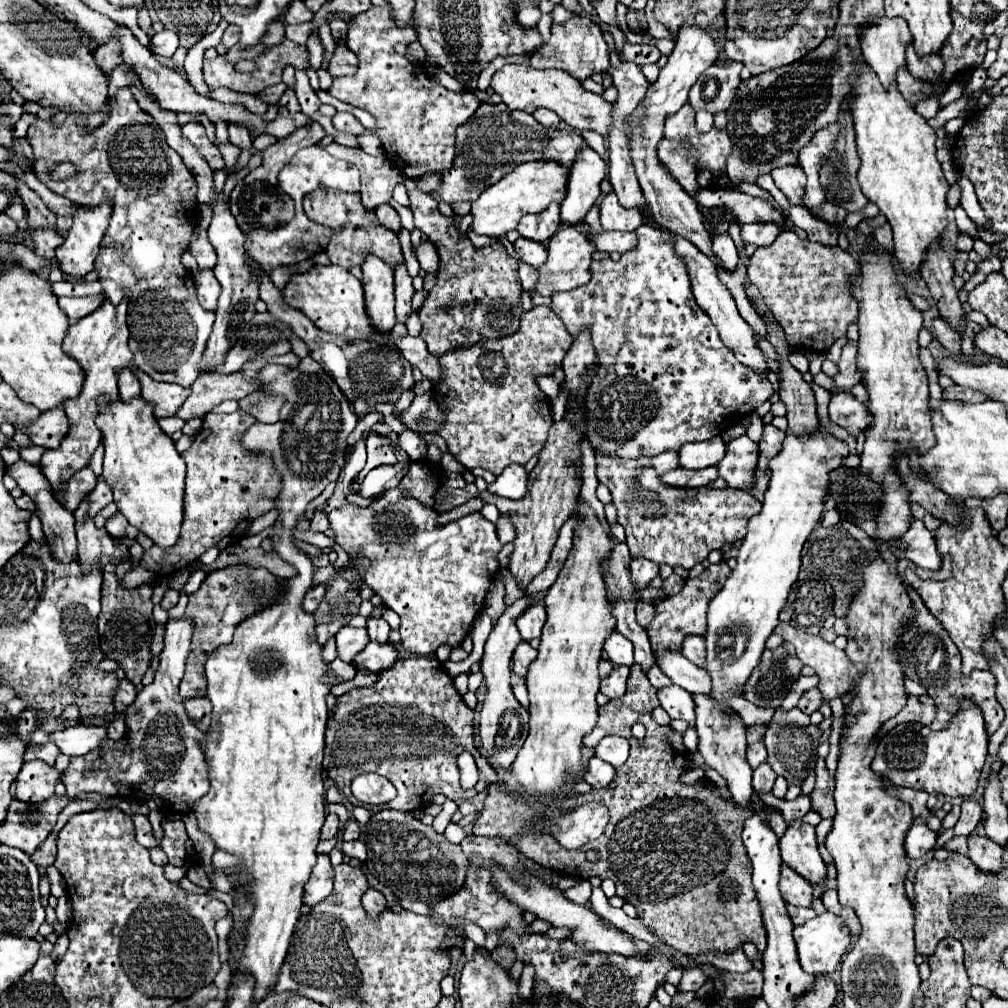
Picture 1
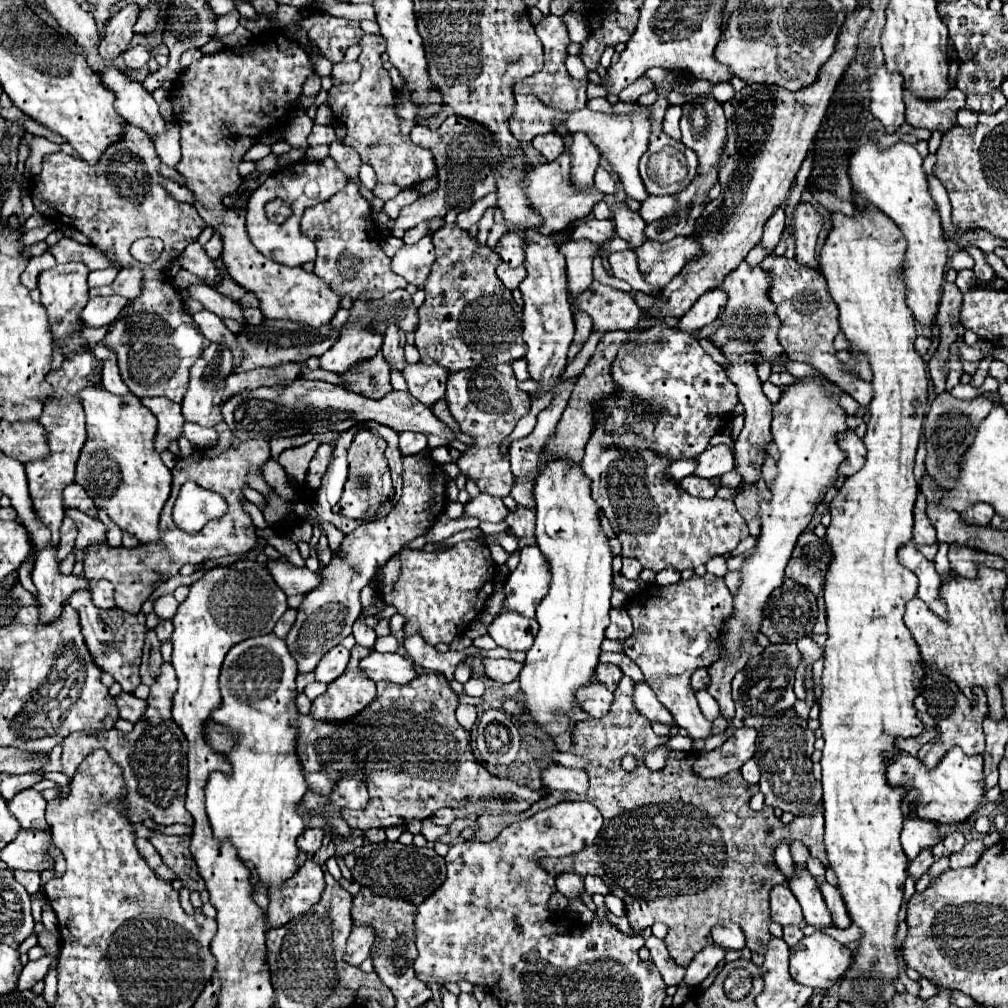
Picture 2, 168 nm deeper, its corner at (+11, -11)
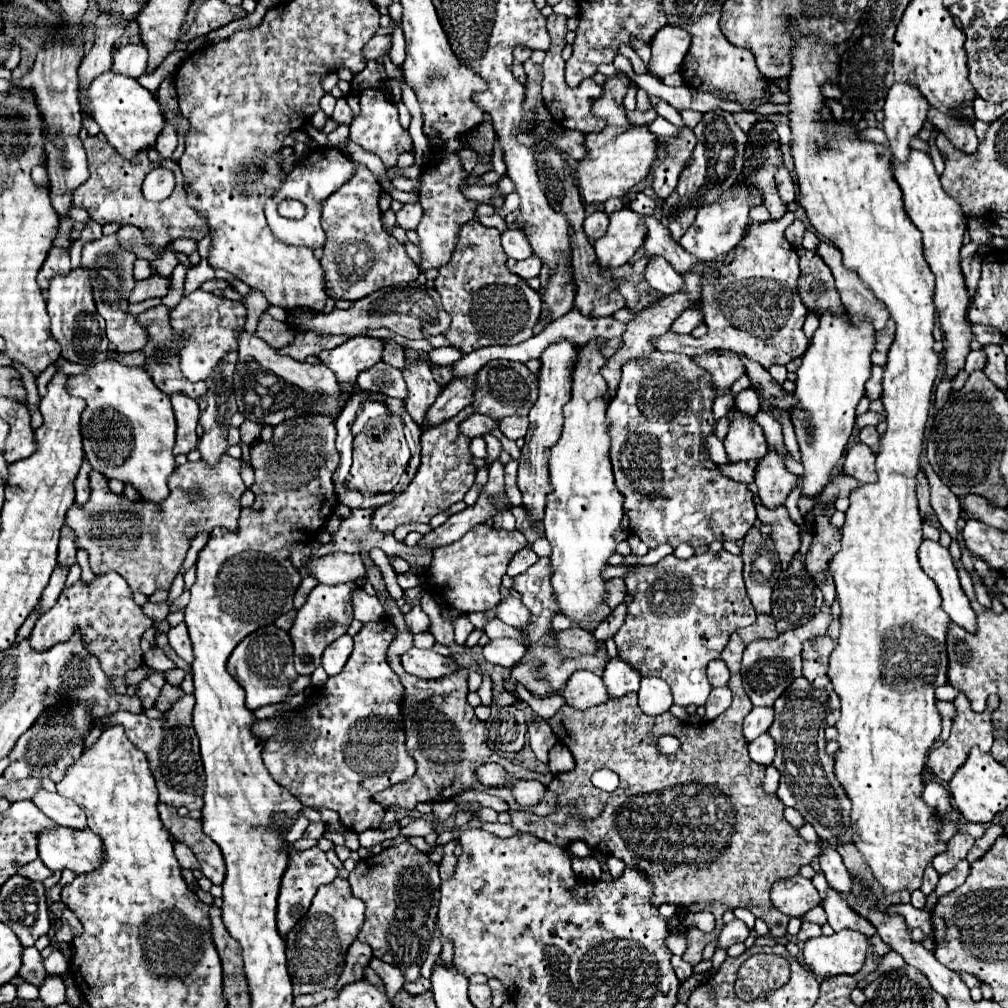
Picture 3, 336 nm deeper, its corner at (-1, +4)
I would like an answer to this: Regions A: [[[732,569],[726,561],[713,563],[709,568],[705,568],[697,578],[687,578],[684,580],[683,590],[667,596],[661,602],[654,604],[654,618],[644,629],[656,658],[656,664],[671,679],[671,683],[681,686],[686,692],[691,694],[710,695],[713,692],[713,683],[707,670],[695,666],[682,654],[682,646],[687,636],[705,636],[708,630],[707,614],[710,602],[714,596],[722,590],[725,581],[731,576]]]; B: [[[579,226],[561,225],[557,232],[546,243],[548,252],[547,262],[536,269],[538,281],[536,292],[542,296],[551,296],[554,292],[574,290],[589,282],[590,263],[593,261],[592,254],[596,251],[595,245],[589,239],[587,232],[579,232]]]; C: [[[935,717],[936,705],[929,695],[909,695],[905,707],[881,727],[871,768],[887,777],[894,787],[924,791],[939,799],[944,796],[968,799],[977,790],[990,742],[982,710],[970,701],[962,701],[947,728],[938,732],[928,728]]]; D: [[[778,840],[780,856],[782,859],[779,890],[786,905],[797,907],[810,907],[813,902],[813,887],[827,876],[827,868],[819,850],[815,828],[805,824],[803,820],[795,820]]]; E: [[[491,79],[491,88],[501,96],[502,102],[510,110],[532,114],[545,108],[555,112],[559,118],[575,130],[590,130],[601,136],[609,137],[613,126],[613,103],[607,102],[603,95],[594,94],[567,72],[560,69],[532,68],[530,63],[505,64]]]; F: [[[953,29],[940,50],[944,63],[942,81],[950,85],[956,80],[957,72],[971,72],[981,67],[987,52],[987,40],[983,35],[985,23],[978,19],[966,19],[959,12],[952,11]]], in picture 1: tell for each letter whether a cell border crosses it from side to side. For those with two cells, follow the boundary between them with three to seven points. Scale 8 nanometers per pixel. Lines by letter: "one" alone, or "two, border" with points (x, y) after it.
A: two, border (681, 652), (664, 649), (654, 653)
B: one
C: two, border (927, 727), (915, 722), (901, 723), (880, 737)
D: two, border (782, 863), (786, 863), (814, 886)
E: one
F: one

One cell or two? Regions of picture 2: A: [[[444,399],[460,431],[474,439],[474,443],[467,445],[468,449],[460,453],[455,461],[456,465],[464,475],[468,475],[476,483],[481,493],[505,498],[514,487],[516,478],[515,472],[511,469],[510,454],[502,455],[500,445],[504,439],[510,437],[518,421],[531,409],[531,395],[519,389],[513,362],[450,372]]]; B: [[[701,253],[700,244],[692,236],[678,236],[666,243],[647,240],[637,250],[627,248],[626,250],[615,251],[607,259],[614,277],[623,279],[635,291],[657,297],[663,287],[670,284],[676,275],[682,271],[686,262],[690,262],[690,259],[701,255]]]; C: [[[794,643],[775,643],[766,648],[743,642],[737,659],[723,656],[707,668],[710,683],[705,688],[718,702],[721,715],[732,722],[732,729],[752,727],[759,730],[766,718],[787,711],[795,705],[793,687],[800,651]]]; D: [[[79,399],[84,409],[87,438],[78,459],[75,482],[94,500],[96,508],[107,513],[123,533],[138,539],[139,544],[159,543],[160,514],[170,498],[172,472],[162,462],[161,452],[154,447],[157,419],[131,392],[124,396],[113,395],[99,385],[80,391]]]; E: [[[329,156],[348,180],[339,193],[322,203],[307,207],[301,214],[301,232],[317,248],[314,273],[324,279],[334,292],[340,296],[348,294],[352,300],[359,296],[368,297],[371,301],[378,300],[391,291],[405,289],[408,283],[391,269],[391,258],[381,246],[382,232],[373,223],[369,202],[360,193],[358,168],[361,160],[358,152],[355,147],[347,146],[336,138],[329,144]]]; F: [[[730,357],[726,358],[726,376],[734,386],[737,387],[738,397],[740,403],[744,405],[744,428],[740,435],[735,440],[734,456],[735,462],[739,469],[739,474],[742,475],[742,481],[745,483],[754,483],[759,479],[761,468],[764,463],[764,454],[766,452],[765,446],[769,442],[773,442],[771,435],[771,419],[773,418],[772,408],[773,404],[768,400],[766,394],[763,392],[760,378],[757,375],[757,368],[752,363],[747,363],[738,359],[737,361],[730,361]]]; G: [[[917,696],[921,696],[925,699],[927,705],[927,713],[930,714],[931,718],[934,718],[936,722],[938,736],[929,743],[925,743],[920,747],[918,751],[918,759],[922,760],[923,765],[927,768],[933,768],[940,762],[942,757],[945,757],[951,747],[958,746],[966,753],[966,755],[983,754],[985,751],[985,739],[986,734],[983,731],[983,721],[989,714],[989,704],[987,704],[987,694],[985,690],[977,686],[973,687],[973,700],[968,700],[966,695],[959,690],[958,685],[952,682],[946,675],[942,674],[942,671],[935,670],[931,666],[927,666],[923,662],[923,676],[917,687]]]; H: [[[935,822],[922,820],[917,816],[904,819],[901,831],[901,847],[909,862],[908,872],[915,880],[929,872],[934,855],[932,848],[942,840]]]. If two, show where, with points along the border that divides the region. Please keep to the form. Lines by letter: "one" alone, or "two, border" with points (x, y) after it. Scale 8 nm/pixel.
A: one
B: two, border (635, 250), (637, 269), (640, 274), (649, 284), (660, 290)
C: two, border (764, 648), (761, 653), (754, 655), (731, 678), (730, 693), (734, 714), (730, 719)
D: one
E: one
F: one
G: one
H: two, border (931, 848), (926, 847), (909, 862)

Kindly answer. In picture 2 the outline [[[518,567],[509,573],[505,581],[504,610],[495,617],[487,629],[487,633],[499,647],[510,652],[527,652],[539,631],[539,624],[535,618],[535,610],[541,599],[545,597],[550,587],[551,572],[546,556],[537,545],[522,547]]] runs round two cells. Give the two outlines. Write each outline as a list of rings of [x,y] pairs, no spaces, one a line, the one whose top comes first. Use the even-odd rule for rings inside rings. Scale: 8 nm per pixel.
[[[537,545],[522,547],[519,563],[504,580],[503,609],[535,618],[536,607],[550,587],[550,565]]]
[[[503,610],[495,617],[487,633],[499,647],[510,652],[527,652],[539,631],[536,618],[523,617],[516,612]]]

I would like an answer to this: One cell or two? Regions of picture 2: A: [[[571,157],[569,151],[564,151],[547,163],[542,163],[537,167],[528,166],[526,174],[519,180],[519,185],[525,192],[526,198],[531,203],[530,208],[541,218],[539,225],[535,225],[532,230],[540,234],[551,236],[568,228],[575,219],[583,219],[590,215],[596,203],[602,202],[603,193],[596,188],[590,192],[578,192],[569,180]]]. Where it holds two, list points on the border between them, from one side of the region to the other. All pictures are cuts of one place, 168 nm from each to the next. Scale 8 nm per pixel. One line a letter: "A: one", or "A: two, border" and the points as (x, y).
A: one

